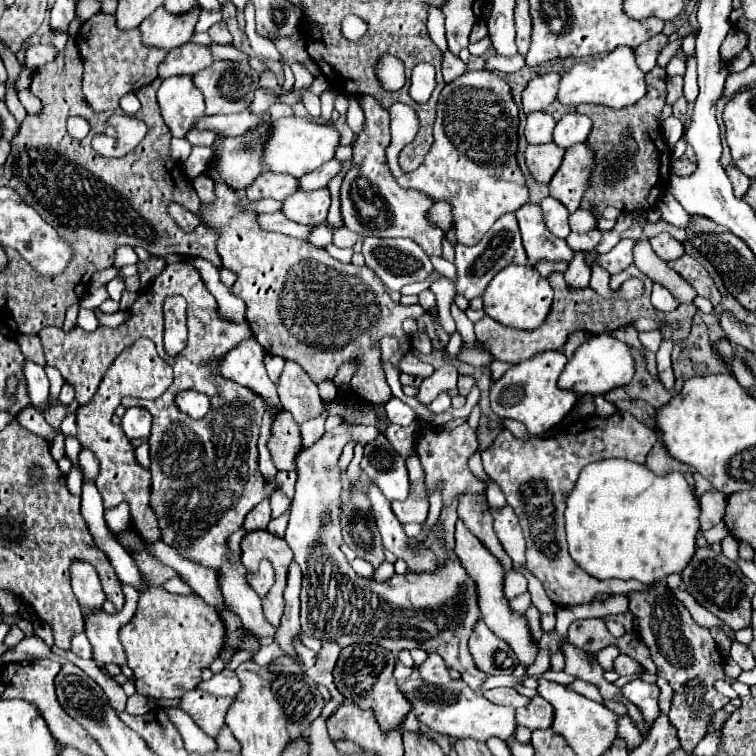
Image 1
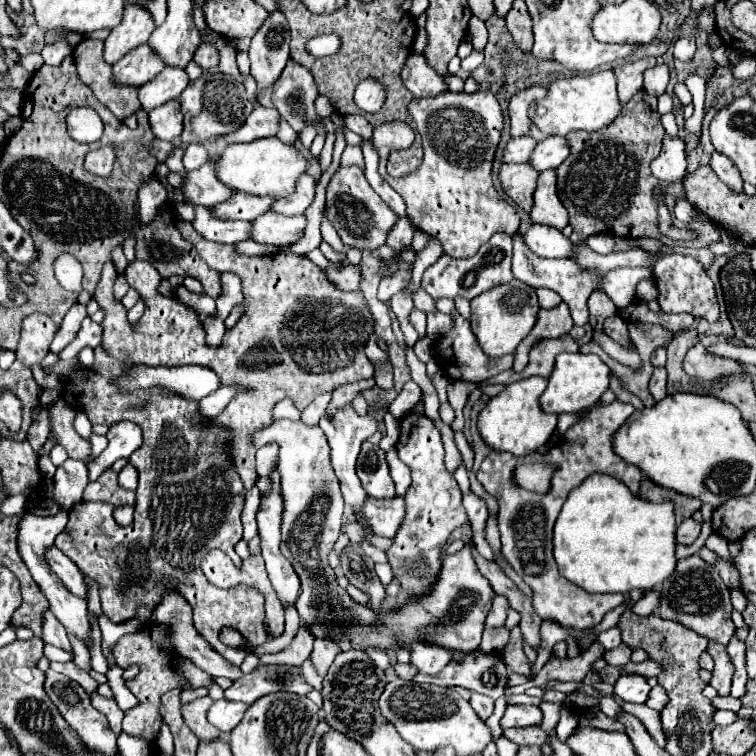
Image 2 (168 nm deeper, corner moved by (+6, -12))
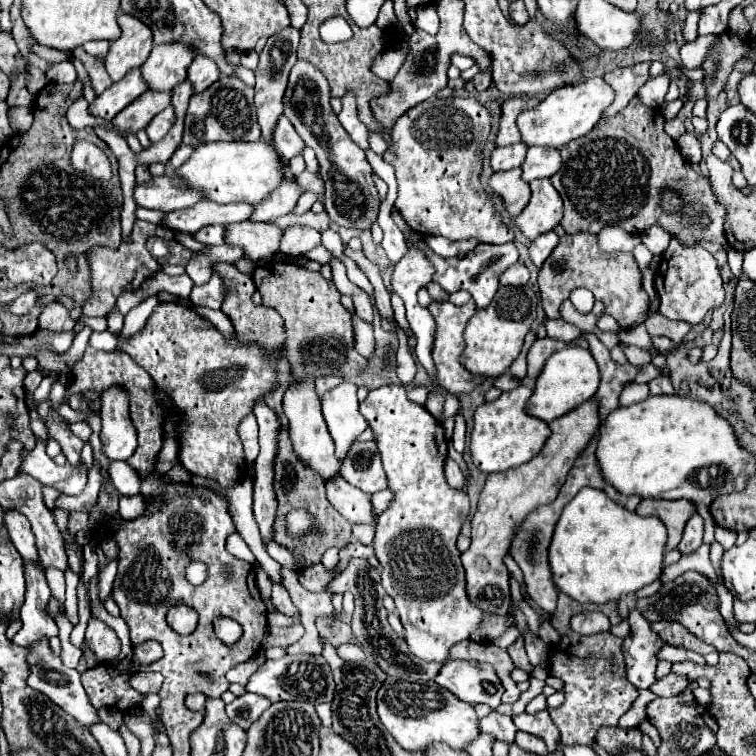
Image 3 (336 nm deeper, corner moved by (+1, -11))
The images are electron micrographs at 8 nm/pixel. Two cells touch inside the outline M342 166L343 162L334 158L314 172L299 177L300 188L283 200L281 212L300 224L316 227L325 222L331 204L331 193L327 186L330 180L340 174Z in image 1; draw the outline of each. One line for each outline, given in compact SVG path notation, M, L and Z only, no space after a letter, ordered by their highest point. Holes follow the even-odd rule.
M334 158L322 164L322 167L317 168L314 172L299 177L300 190L312 191L319 188L327 187L330 180L332 180L337 174L340 174L342 170L343 162L339 162Z
M328 187L312 191L298 189L283 200L281 212L293 222L319 226L326 221L331 204L330 195Z

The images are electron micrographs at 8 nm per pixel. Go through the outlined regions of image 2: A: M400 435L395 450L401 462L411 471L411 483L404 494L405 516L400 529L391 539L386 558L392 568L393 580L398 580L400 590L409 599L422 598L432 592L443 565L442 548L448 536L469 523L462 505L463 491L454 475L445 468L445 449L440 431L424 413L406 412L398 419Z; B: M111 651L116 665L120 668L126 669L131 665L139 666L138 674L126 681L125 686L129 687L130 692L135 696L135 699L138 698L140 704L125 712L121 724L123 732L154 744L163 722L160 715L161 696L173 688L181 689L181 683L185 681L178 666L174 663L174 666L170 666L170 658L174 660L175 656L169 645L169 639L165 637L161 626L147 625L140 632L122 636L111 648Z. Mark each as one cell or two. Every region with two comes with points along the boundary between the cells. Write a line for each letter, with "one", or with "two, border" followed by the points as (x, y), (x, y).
A: one
B: one

